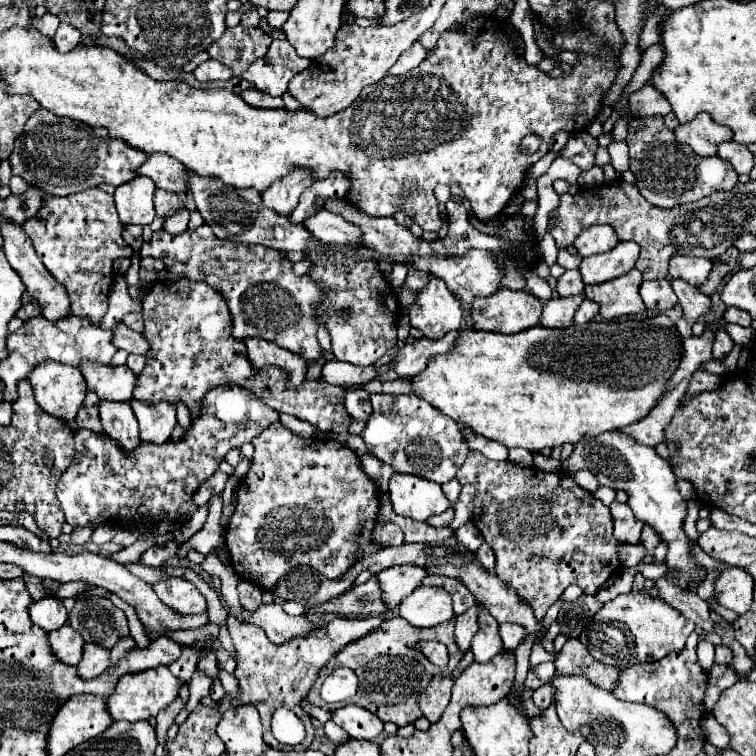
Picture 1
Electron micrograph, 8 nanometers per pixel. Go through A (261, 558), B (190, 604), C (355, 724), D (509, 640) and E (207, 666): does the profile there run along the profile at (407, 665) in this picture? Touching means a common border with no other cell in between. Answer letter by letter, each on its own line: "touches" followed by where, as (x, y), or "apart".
A: apart
B: apart
C: touches (369, 711)
D: apart
E: apart

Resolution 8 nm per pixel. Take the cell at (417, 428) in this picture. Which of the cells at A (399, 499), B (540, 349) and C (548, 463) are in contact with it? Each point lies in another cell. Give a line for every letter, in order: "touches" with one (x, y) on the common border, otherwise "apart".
A: touches (419, 477)
B: touches (436, 409)
C: apart

